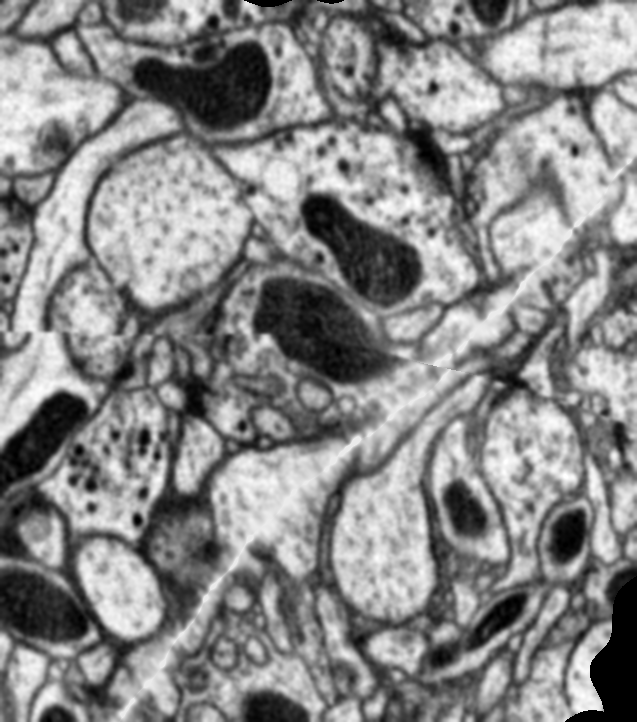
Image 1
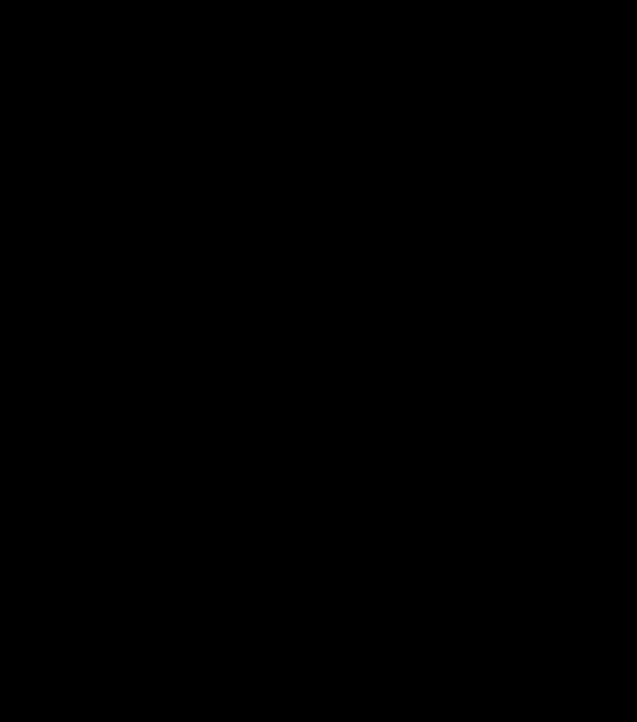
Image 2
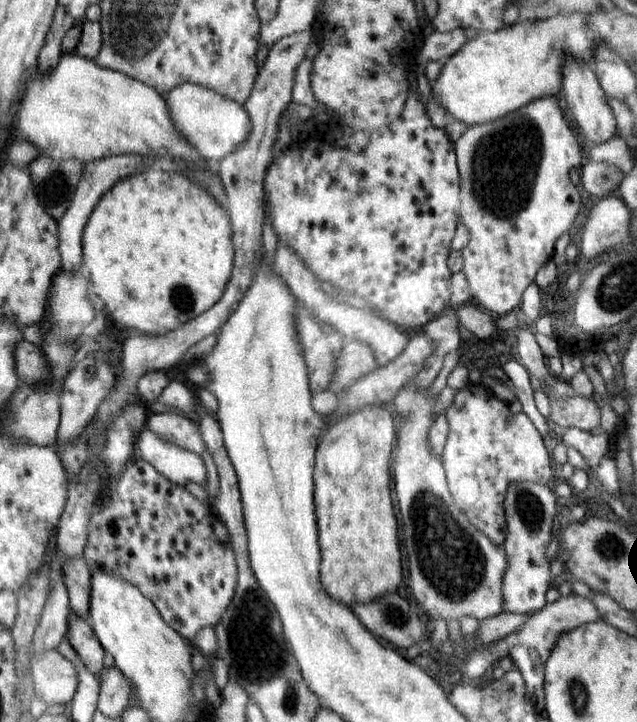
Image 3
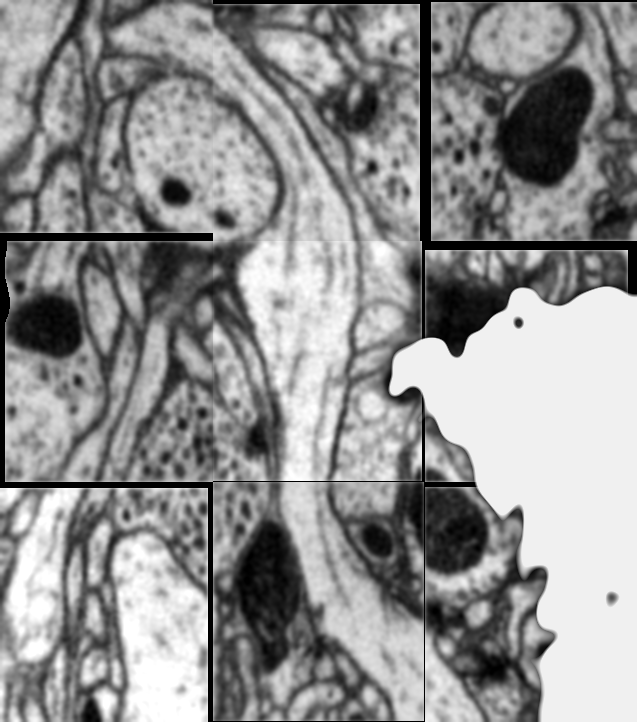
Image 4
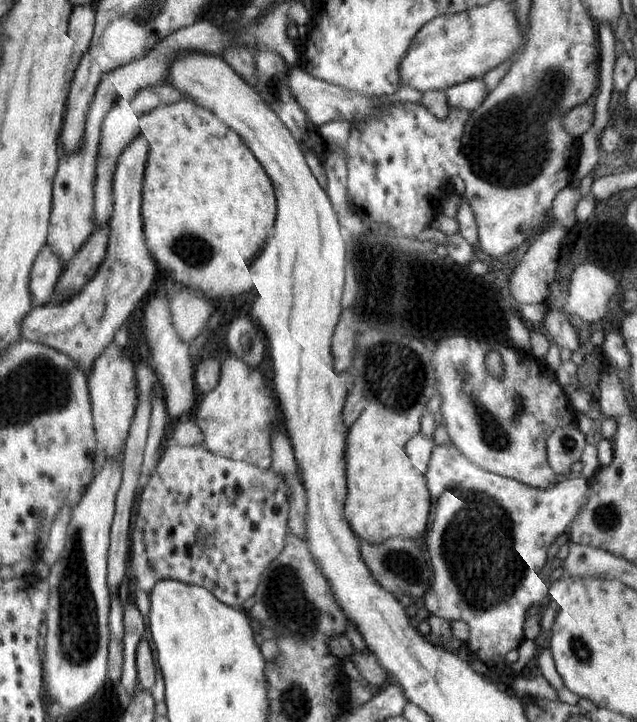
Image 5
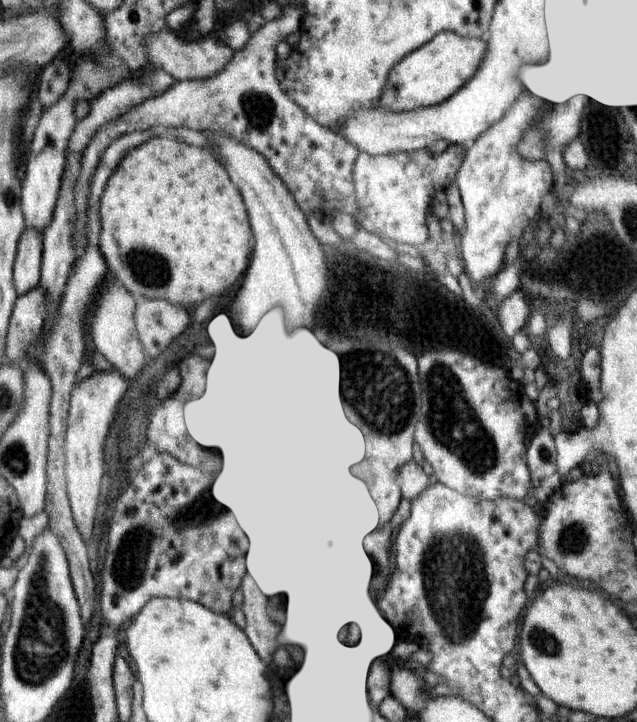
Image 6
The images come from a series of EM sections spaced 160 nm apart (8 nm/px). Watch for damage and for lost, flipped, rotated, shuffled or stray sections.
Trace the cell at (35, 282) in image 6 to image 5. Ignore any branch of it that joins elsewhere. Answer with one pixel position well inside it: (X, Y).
(45, 277)

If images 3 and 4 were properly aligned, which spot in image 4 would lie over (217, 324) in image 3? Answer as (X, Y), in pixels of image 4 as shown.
(254, 243)

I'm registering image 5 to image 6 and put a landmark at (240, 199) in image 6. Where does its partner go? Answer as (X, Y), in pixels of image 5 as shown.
(265, 170)

